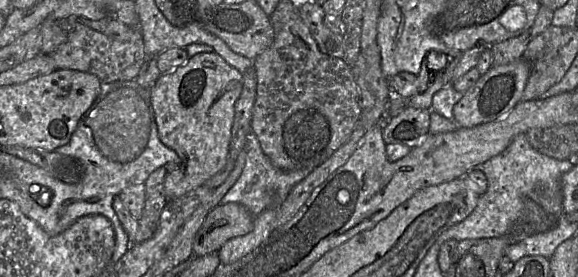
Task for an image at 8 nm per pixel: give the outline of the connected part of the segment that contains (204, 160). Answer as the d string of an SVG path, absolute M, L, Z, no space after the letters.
M216 52L199 53L176 69L161 74L150 87L151 104L160 141L174 150L180 157L180 165L168 173L164 181L165 195L168 201L179 198L201 187L207 180L221 171L227 164L231 142L231 131L235 116L235 104L244 84L243 74L229 65Z

